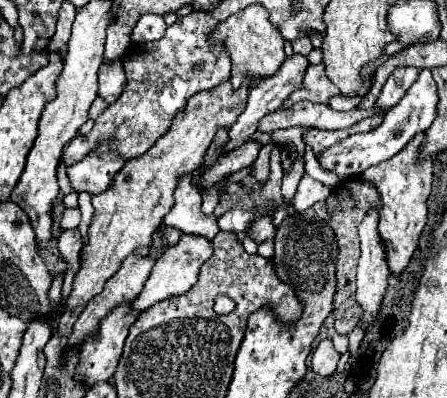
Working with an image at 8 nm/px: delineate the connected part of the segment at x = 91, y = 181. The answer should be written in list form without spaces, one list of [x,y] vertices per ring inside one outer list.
[[[104,140],[96,150],[70,166],[66,174],[76,192],[88,192],[90,196],[96,196],[112,184],[112,178],[122,166],[124,162],[120,154],[110,148],[110,140]]]

